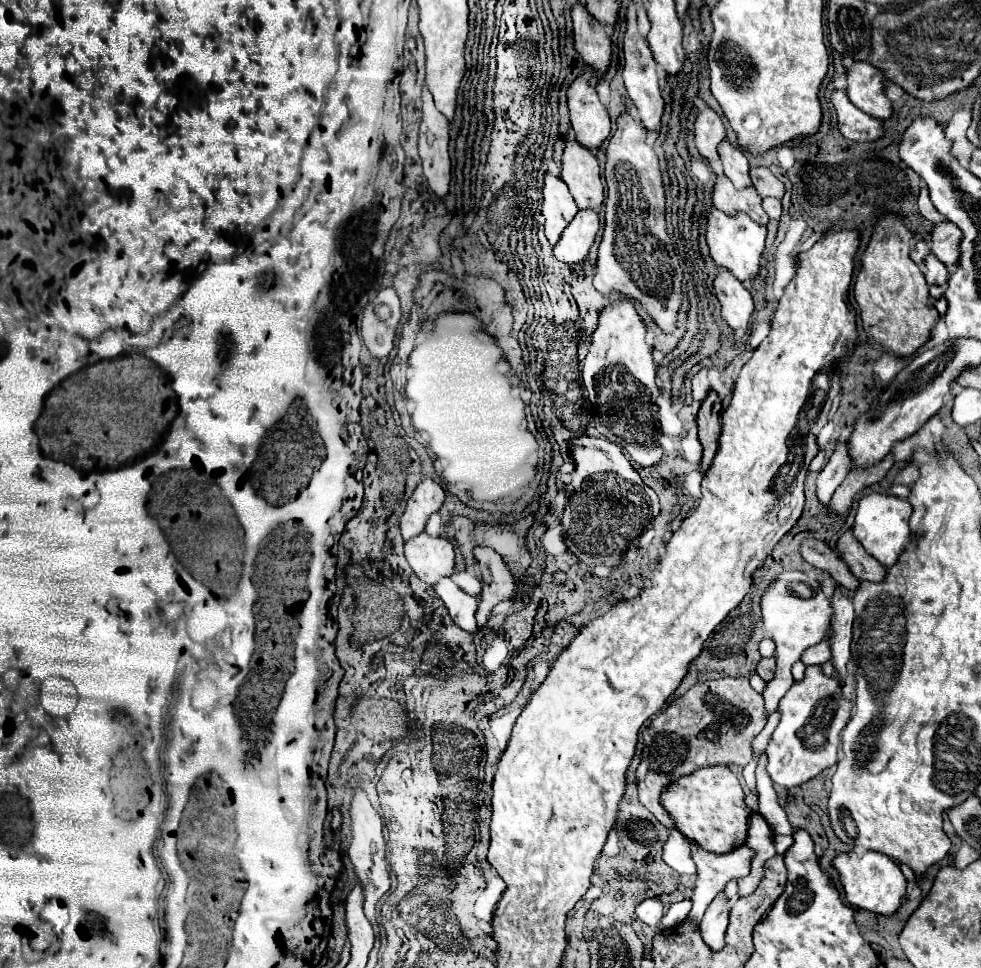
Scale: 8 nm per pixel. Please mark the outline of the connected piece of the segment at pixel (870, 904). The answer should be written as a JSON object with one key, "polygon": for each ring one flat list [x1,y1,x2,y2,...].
{"polygon":[[855,850,843,852,833,858,831,868,837,874,837,880,847,896,847,902,861,910,869,910,875,914,893,914,899,908,901,898,905,896,907,880,903,872,893,864,891,858,879,852,865,852,865,854,855,854]]}

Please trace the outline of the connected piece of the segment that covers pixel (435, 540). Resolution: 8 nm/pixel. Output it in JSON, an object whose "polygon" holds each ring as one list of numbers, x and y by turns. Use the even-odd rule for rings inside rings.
{"polygon":[[421,532,415,540,405,542,405,556,413,572,427,584,435,584,439,578,453,574,455,552,447,538]]}

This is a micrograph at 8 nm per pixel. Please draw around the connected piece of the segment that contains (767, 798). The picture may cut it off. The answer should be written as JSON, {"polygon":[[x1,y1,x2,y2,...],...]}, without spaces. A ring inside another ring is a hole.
{"polygon":[[761,756,757,766,757,790,759,790,759,814,767,820,775,834,791,834,791,824,785,810,779,806,773,782,765,772,765,756]]}

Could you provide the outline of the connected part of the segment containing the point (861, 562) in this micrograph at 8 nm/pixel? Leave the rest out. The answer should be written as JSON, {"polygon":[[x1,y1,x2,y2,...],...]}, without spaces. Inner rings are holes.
{"polygon":[[847,530,847,532,843,532,839,538,837,538,837,542,835,542,835,546,833,546,833,550,837,552,837,556,847,564,847,568,851,570,851,574,853,576,857,576,857,578,861,578,861,580,883,580,883,576,885,576,885,566,883,564,879,564,871,554,867,554,865,552,865,548,853,538,853,534]]}

